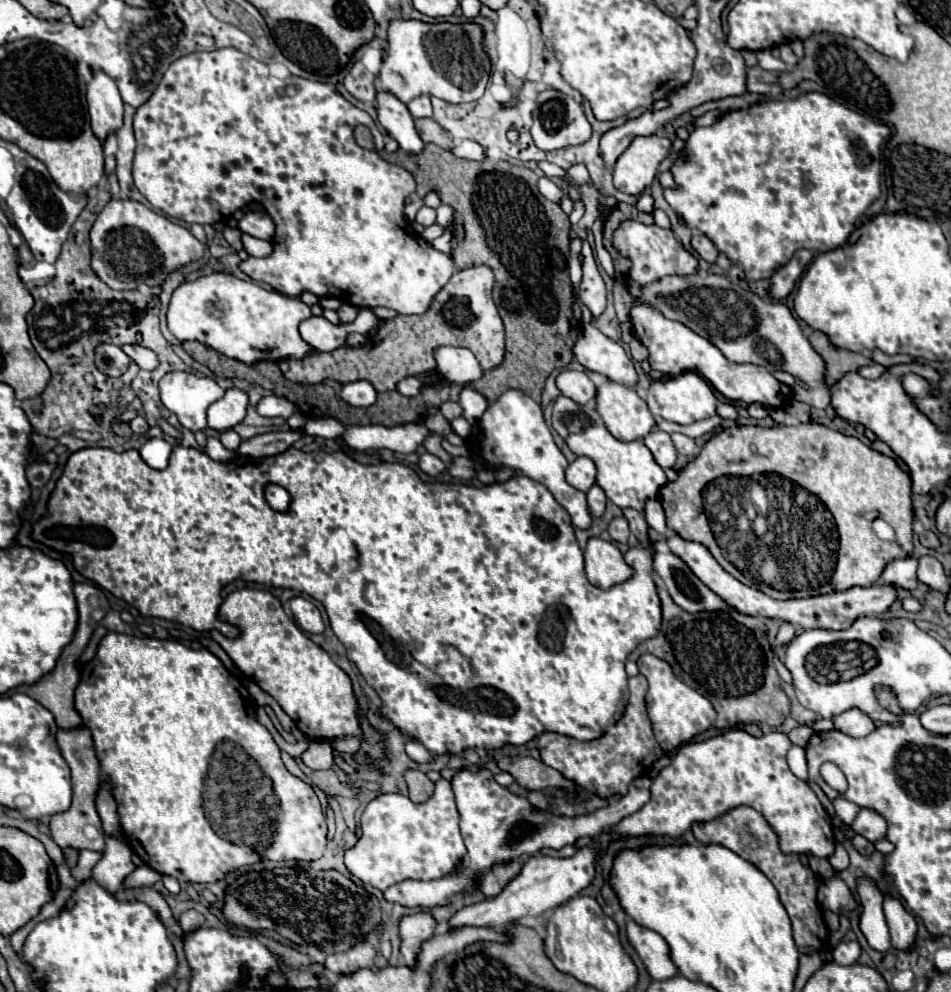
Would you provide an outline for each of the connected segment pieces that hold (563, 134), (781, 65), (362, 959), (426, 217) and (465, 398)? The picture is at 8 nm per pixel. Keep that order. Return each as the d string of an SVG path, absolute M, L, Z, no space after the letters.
M547 98L533 110L531 136L541 150L559 150L591 138L591 124L583 106L571 98Z
M759 50L757 60L759 60L759 66L765 68L765 70L771 70L771 72L777 72L777 74L785 70L785 62L775 58L775 56L771 56L769 50Z
M369 942L355 944L351 950L341 952L341 954L331 954L325 960L325 968L333 976L349 976L361 968L373 968L375 966L375 956L377 952Z
M423 206L419 212L417 212L417 218L415 218L419 224L423 226L431 226L435 224L435 210L429 208L429 206Z
M463 388L461 396L459 396L459 406L463 408L463 416L469 424L477 424L481 420L483 412L487 410L485 398L471 388Z

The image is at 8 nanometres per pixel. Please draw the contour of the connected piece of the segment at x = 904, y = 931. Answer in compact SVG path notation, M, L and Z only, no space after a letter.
M885 894L883 902L883 912L887 918L887 926L891 932L891 940L895 948L907 950L913 946L915 936L917 936L917 924L911 912L903 906L903 902L891 894Z

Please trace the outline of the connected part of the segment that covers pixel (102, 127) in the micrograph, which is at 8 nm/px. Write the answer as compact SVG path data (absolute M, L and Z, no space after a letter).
M95 70L87 86L87 106L91 128L99 140L105 140L123 124L123 102L115 82L103 72Z

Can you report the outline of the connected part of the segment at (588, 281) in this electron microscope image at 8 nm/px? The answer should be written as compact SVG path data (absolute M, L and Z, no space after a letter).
M579 232L579 236L583 238L583 280L579 286L579 298L593 316L599 316L605 310L605 284L597 270L593 250L585 240L585 232Z

